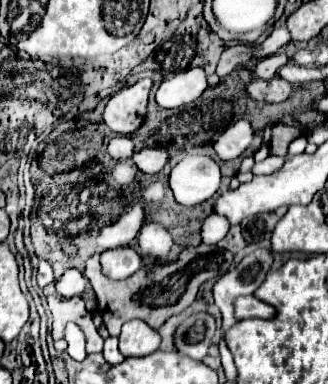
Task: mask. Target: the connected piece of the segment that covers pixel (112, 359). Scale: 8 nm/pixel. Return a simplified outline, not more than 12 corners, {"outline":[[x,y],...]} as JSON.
{"outline":[[118,339],[104,341],[104,359],[108,365],[120,365],[124,357],[118,351]]}

